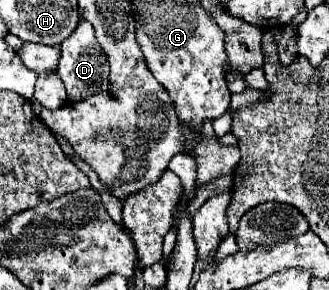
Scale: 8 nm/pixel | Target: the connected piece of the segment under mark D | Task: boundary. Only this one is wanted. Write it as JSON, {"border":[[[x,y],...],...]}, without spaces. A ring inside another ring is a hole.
{"border":[[[79,21],[79,23],[81,25],[59,47],[61,49],[61,59],[59,59],[57,75],[61,77],[71,103],[83,101],[85,97],[91,97],[95,93],[103,93],[103,91],[109,89],[109,61],[107,61],[107,55],[99,47],[99,43],[93,35],[91,23],[89,21]]]}

